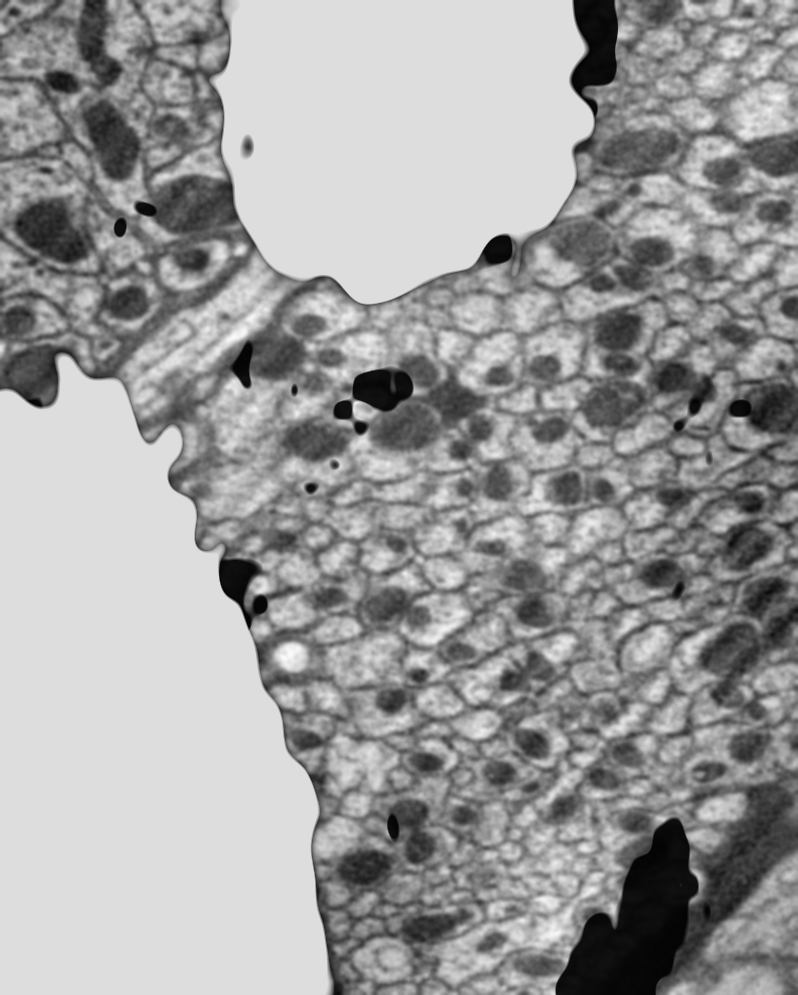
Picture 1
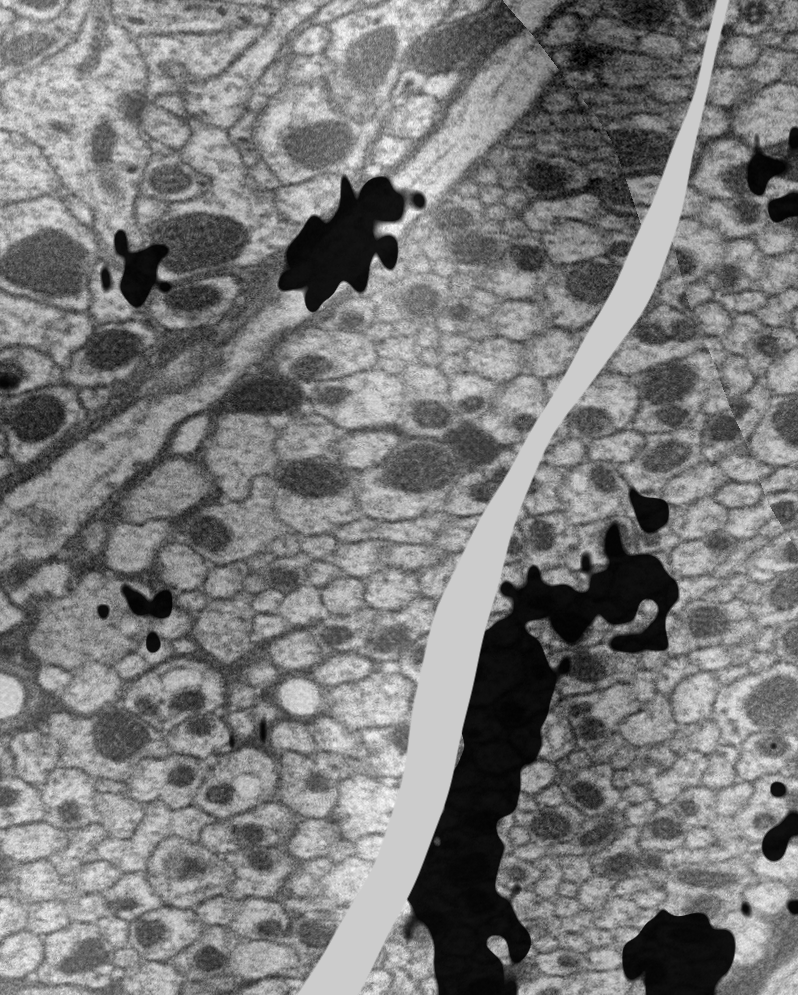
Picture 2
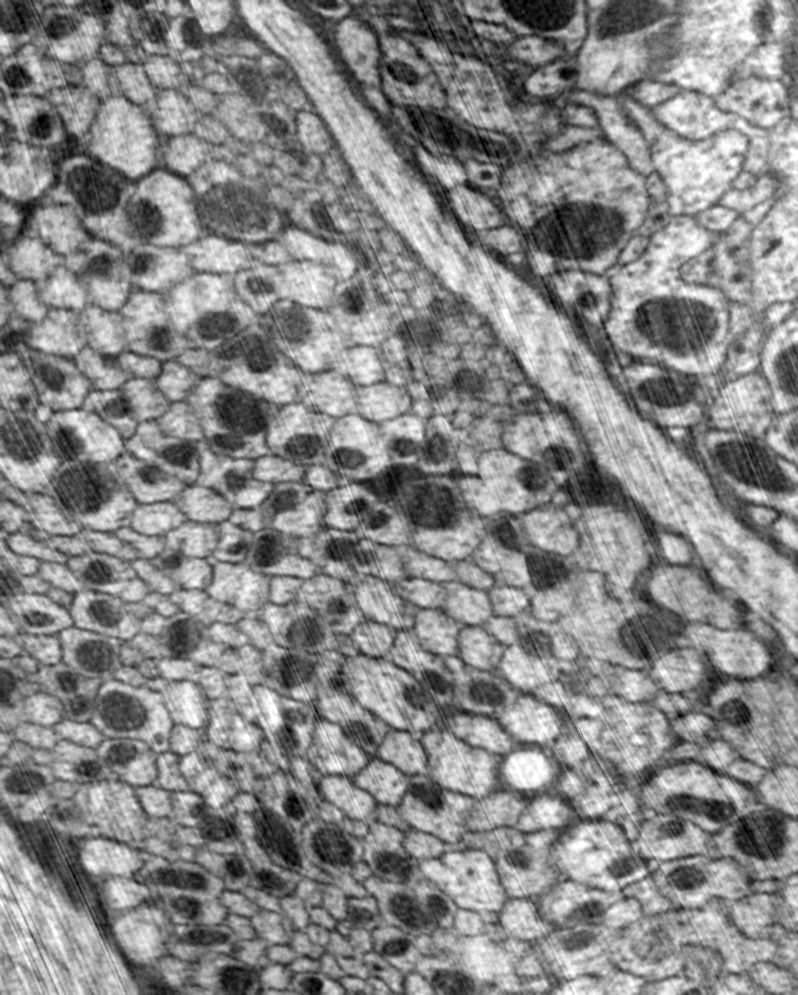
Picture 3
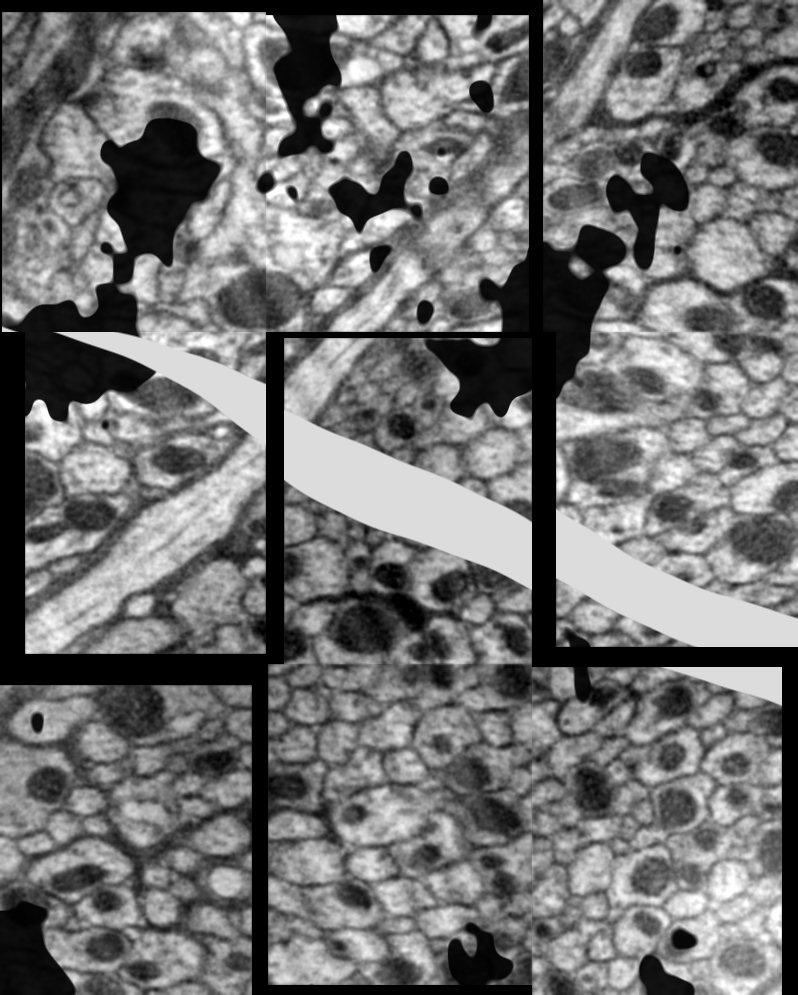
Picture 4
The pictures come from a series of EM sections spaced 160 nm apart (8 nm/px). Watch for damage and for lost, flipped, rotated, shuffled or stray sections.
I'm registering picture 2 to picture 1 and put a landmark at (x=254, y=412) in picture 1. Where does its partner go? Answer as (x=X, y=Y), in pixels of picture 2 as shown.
(x=253, y=452)

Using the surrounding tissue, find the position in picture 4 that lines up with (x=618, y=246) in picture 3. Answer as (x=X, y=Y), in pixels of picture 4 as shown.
(x=216, y=321)

